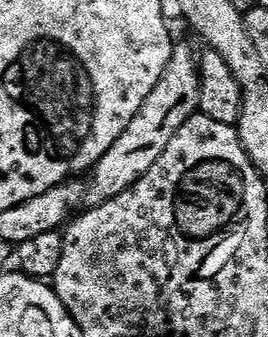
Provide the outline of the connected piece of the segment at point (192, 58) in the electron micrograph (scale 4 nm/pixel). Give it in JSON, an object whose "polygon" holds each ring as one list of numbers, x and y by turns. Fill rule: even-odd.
{"polygon":[[177,43,172,49,172,57,166,70,162,70,162,78,158,78,158,86,150,90,150,98,146,98,142,110,134,114,130,126,126,126,118,142,114,142,114,146,110,146,106,155,91,169,92,184,90,180,86,188,89,205,104,204,118,198,118,194,133,188,147,174,150,166,154,166,154,162,162,158,166,146,170,146,170,138,174,138,174,134,178,134,178,130,186,126,191,116,197,115,200,88,201,67,197,50,195,52,188,44]]}

